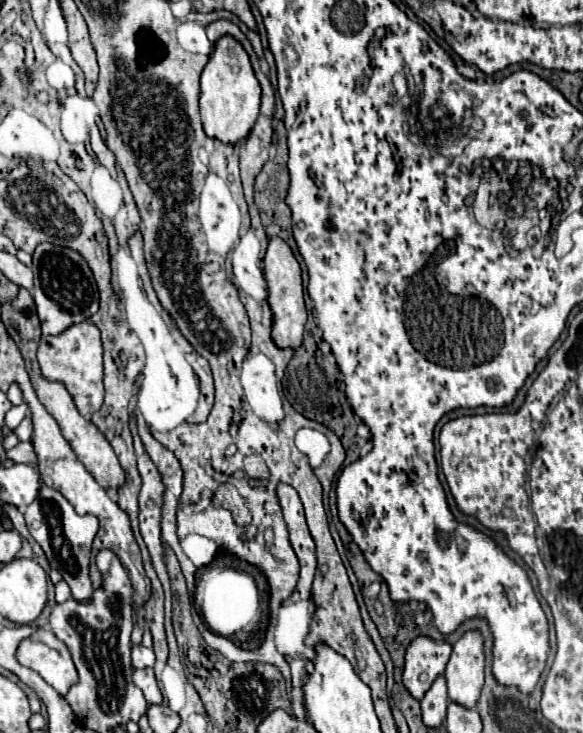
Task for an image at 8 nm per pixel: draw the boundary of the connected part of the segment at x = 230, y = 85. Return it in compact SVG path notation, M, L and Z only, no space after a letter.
M222 37L200 79L200 117L204 133L212 139L218 139L226 145L236 145L242 141L256 123L260 111L260 83L254 77L250 59L242 45L232 37Z

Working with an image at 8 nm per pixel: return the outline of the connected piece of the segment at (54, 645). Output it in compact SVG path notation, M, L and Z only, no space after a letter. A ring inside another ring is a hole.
M38 629L18 647L18 661L36 671L60 695L78 681L68 647L48 629Z

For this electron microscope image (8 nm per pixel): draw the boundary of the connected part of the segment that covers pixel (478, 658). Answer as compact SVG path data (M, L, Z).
M480 631L464 633L454 645L444 677L450 701L464 709L472 709L478 703L484 685L484 645Z

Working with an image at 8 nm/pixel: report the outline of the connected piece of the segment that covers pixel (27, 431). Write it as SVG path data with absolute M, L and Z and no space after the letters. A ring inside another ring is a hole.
M26 415L24 421L14 429L14 433L16 433L18 441L30 441L30 439L32 439L32 421L30 421L28 415Z

